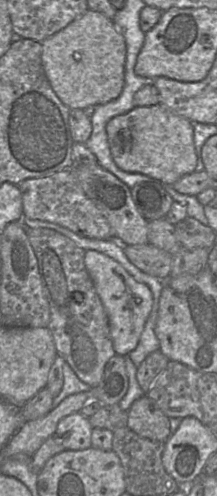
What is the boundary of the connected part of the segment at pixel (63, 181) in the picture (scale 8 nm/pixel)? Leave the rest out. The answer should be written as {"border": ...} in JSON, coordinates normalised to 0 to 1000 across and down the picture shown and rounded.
{"border":[[[341,335],[203,357],[115,361],[78,375],[101,395],[106,438],[267,452],[401,480],[461,484],[530,480],[498,444],[359,367]]]}

